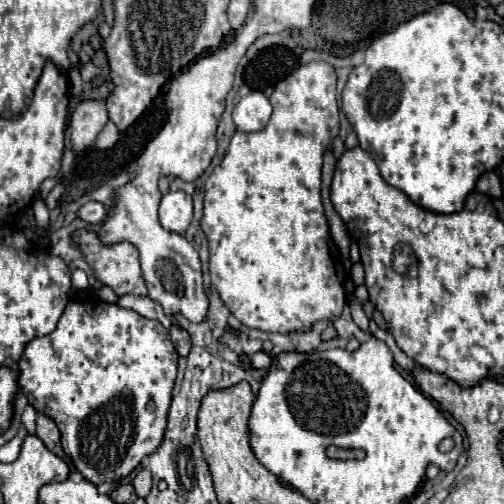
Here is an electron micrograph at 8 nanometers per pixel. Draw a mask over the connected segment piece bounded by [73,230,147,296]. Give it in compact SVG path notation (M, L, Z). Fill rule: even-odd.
M77 232L73 236L73 240L79 244L79 248L83 250L83 254L87 256L87 262L91 264L91 268L95 270L95 276L109 286L117 296L125 296L125 294L137 294L137 296L147 296L147 286L141 274L141 264L139 264L139 254L135 250L133 244L115 244L115 246L103 246L97 238L95 232Z

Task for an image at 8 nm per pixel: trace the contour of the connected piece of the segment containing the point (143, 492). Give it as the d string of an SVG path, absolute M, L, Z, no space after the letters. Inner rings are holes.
M147 468L139 470L131 484L133 484L133 488L135 488L137 496L141 496L141 498L143 498L143 496L147 496L147 494L149 494L149 490L151 490L151 472L149 472Z

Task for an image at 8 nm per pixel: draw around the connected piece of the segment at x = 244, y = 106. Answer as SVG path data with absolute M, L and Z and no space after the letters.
M255 90L239 100L239 104L233 110L233 122L241 132L257 132L267 126L271 114L273 106L269 98L263 92Z

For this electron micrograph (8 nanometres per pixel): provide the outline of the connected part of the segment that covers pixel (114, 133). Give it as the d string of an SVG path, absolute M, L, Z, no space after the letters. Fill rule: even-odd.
M107 122L107 124L103 126L103 130L99 132L95 146L97 146L99 150L107 150L107 148L113 148L113 146L117 144L117 140L119 140L119 130L115 128L115 124Z

